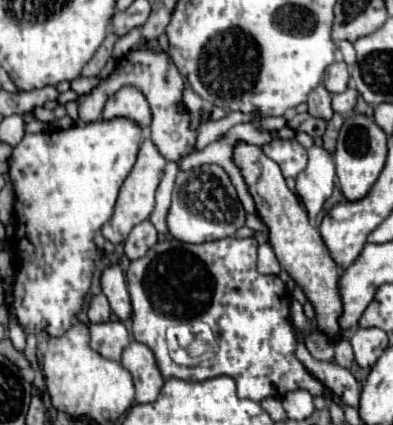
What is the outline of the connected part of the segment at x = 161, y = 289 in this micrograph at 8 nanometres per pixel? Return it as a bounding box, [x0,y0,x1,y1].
[127,238,325,400]

